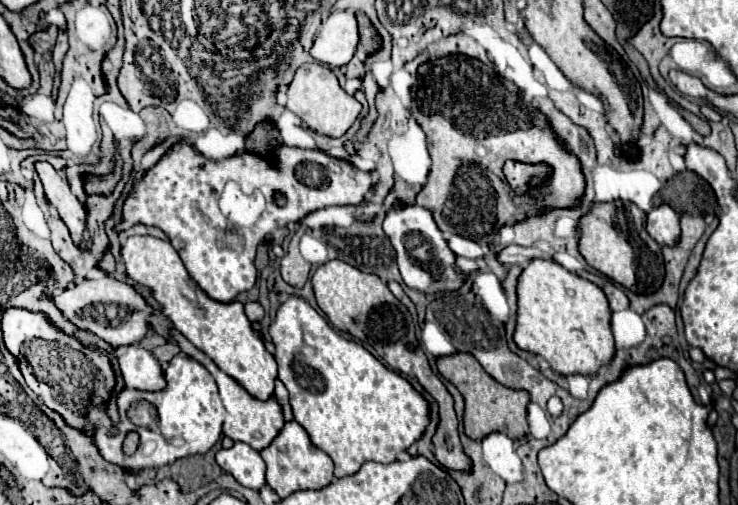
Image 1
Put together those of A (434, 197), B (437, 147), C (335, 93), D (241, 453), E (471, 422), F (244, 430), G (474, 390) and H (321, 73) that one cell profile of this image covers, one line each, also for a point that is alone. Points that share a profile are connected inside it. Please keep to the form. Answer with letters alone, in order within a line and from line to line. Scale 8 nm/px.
A B
C H
D
E G
F

